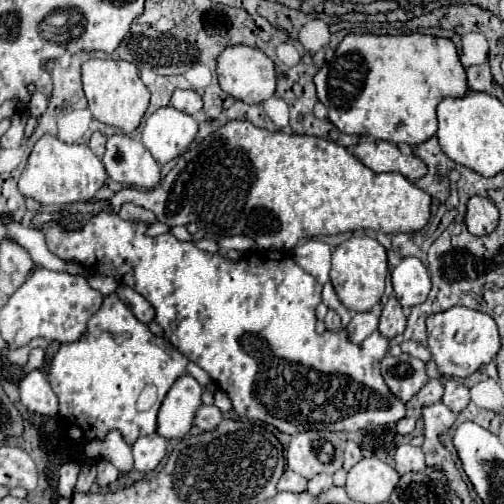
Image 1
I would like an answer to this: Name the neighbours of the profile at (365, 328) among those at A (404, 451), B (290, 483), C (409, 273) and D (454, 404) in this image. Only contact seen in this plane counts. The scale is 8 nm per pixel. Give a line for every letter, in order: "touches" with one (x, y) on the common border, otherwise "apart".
A: apart
B: apart
C: apart
D: apart

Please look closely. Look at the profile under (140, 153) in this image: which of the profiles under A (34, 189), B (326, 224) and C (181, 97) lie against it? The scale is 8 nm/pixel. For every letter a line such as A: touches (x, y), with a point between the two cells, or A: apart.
A: touches (105, 169)
B: touches (140, 188)
C: apart

